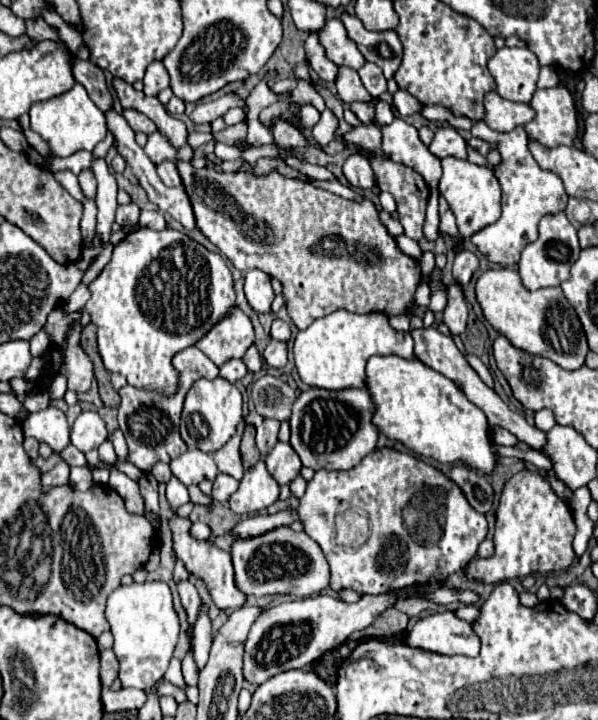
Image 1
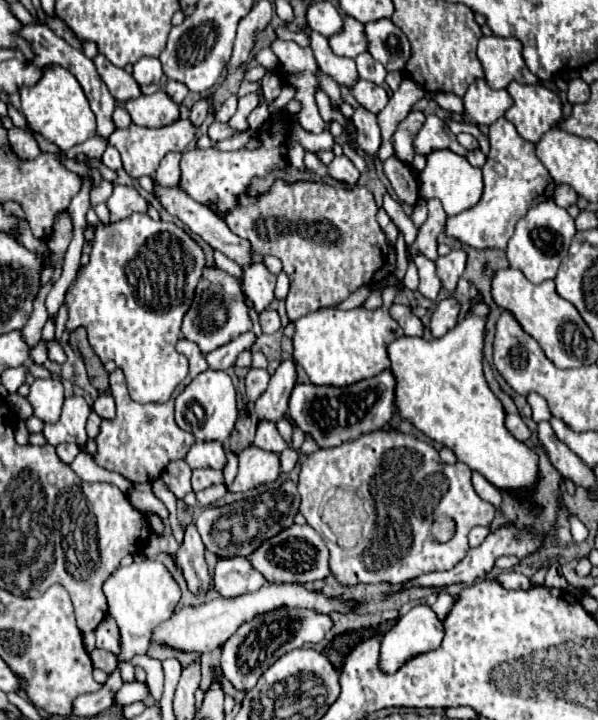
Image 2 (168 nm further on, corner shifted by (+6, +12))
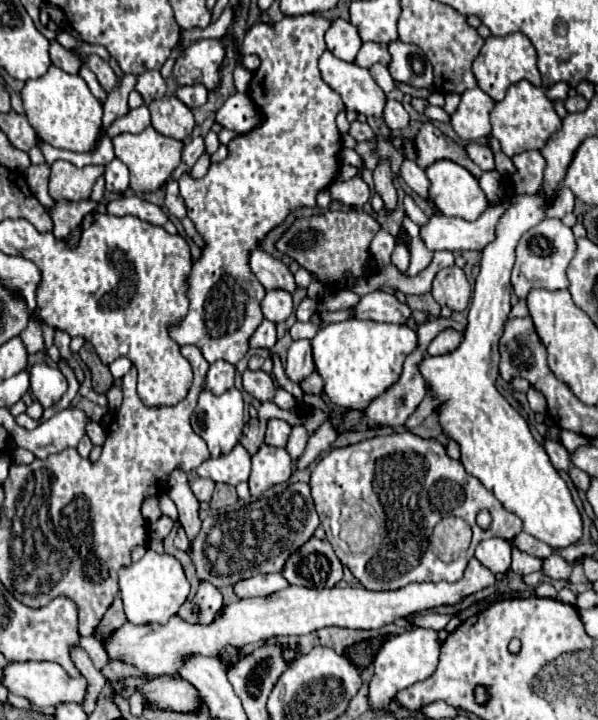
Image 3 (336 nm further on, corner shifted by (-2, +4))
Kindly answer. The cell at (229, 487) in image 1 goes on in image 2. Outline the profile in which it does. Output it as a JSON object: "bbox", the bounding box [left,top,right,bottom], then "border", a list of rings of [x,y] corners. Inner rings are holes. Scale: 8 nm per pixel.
{"bbox":[192,468,224,492],"border":[[[206,468],[206,470],[194,470],[192,472],[192,490],[194,492],[200,492],[212,484],[220,484],[224,478],[222,478],[222,472],[216,472],[212,468]]]}

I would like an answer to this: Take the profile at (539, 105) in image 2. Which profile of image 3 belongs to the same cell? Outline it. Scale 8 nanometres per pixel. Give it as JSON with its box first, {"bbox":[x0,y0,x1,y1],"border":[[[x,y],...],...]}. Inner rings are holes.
{"bbox":[490,80,562,158],"border":[[[528,80],[516,82],[516,84],[512,84],[512,88],[508,88],[506,98],[494,106],[490,120],[492,120],[492,136],[500,140],[502,150],[510,158],[524,150],[542,150],[544,144],[548,142],[548,138],[554,132],[558,132],[560,124],[562,124],[560,116],[554,110],[552,100],[548,100],[544,88],[532,86]]]}

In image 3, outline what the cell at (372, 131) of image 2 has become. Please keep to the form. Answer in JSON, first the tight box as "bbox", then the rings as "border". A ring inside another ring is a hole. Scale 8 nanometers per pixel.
{"bbox":[374,158,396,210],"border":[[[388,158],[378,160],[378,166],[374,168],[374,184],[376,184],[376,192],[384,198],[386,208],[394,210],[396,208],[396,190],[392,186],[392,170],[390,170]]]}

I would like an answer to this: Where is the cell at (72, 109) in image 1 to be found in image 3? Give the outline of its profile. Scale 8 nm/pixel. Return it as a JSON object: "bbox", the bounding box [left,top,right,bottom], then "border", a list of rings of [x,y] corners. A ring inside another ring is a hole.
{"bbox":[22,66,102,152],"border":[[[56,66],[36,80],[28,80],[22,90],[24,110],[32,128],[40,134],[44,142],[54,148],[64,148],[70,152],[90,152],[102,124],[102,104],[94,98],[88,84],[78,74],[68,74]]]}

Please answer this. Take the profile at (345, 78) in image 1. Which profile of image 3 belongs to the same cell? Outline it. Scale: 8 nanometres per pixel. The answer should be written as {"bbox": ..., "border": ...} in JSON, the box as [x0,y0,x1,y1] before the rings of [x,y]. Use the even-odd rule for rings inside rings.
{"bbox":[382,100,408,130],"border":[[[386,100],[384,106],[384,116],[382,120],[386,122],[386,126],[390,130],[402,130],[408,126],[408,112],[402,108],[402,104],[398,100]]]}

